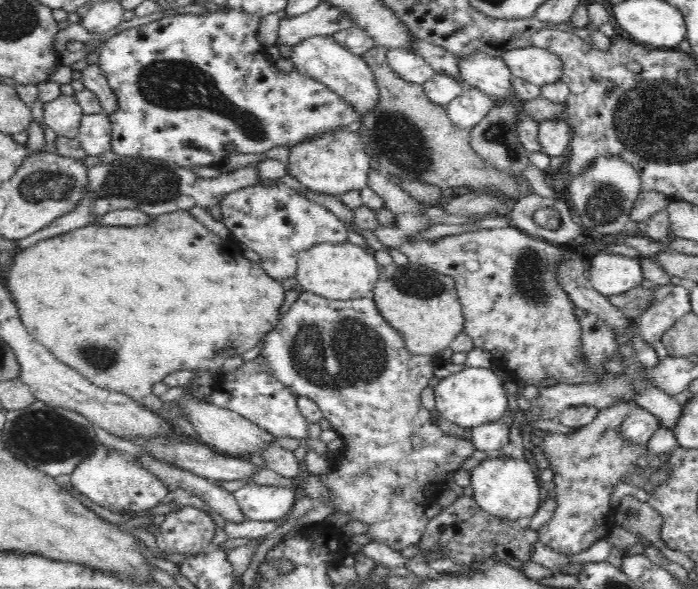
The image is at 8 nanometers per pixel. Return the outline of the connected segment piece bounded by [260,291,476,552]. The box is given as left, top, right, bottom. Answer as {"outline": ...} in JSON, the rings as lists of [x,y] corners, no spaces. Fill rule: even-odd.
{"outline":[[[302,291],[296,301],[291,304],[286,314],[278,321],[278,324],[264,336],[264,339],[265,344],[260,351],[260,355],[264,355],[268,367],[272,369],[272,375],[284,383],[286,387],[290,387],[294,394],[307,396],[318,404],[323,417],[326,418],[326,421],[329,421],[343,440],[343,448],[336,468],[330,471],[329,475],[320,476],[320,481],[330,491],[330,494],[326,496],[326,500],[320,504],[336,509],[336,513],[344,512],[344,514],[348,514],[351,521],[364,523],[368,526],[367,534],[370,538],[373,538],[375,542],[386,544],[398,552],[419,543],[422,533],[426,530],[430,520],[426,516],[425,510],[433,501],[436,492],[440,490],[440,486],[446,484],[446,478],[460,469],[462,462],[468,460],[476,450],[471,441],[462,439],[462,437],[450,437],[445,432],[442,432],[437,424],[432,423],[430,419],[431,412],[420,403],[420,392],[428,386],[428,381],[435,376],[433,370],[440,359],[434,355],[418,356],[408,352],[403,336],[397,330],[394,330],[380,314],[372,292],[362,298],[354,298],[354,300],[330,300],[323,296],[312,294],[312,292]]]}

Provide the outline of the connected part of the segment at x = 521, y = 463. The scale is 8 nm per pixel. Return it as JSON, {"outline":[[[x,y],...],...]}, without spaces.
{"outline":[[[491,454],[479,462],[474,470],[470,470],[471,485],[474,488],[473,498],[487,514],[500,520],[526,521],[540,509],[541,497],[545,491],[544,484],[532,469],[526,458],[514,460]]]}

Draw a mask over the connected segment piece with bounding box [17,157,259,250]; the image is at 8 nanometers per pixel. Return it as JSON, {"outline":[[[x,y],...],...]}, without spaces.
{"outline":[[[119,157],[110,163],[98,163],[88,170],[88,190],[86,196],[76,204],[76,208],[64,216],[50,222],[42,230],[17,240],[17,250],[34,246],[41,240],[95,224],[95,218],[107,212],[122,209],[138,209],[146,214],[159,215],[178,209],[188,211],[192,206],[207,207],[221,204],[222,198],[234,190],[254,186],[258,182],[258,163],[242,166],[232,172],[222,173],[216,178],[196,175],[189,167],[176,165],[168,160]]]}

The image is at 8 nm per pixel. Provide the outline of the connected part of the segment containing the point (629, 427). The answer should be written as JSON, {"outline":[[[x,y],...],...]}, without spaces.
{"outline":[[[631,405],[628,416],[620,424],[620,433],[624,440],[634,445],[646,444],[661,426],[659,418],[638,405]]]}

